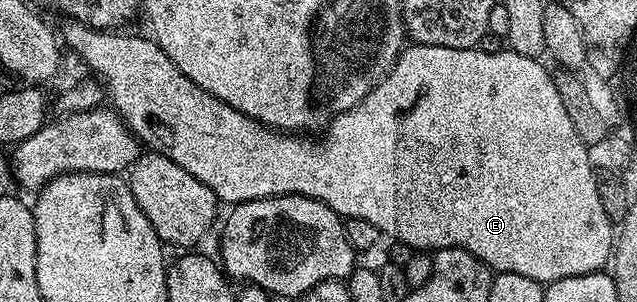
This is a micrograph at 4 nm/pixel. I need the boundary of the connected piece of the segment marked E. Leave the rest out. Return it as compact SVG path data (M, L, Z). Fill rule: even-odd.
M68 20L67 26L61 29L61 41L67 45L88 65L90 72L105 83L105 97L110 108L119 114L127 124L133 136L148 150L163 153L171 157L173 163L185 167L189 175L201 179L205 187L215 192L220 202L233 206L243 201L280 197L286 193L300 193L303 197L315 197L325 203L334 213L346 219L365 219L379 229L380 234L390 236L390 240L407 243L415 251L438 251L440 249L464 249L477 259L487 264L488 269L495 273L512 273L525 275L540 283L550 283L557 279L569 279L573 275L589 275L598 273L603 265L612 260L613 238L608 234L609 220L606 219L605 207L601 207L601 198L597 196L597 176L592 164L589 146L577 135L577 127L573 127L573 119L569 119L569 111L565 111L565 103L561 95L557 95L555 78L542 64L542 60L526 57L520 53L502 51L485 54L479 48L454 49L453 47L433 47L432 45L408 44L395 60L395 66L369 91L363 101L351 109L337 115L322 130L323 141L314 141L311 135L296 135L291 131L280 131L269 125L262 125L245 116L241 111L229 107L221 99L209 95L193 79L189 79L161 51L161 47L150 36L126 37L123 31L104 31L93 29L90 25L82 25L79 21Z

